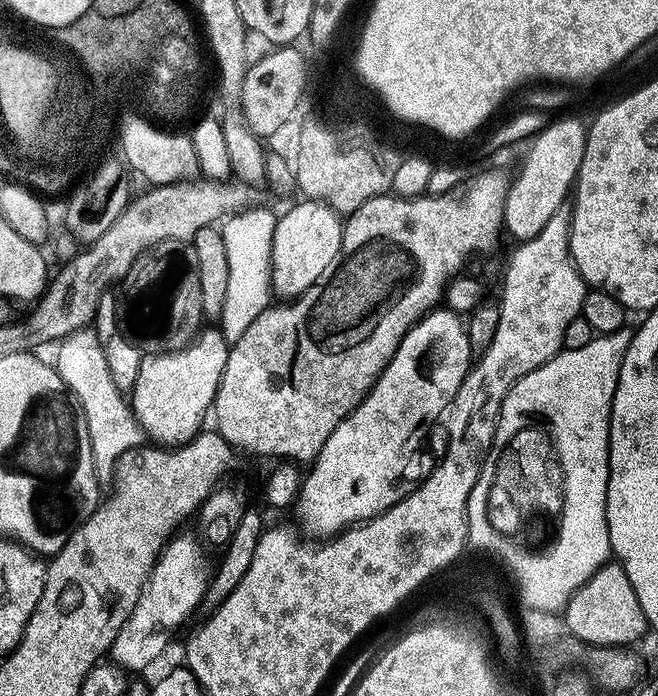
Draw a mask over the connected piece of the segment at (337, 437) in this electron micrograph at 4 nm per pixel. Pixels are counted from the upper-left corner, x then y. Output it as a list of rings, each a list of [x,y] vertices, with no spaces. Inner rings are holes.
[[[440,306],[412,325],[368,396],[337,426],[334,434],[326,438],[326,446],[322,446],[318,458],[307,469],[308,477],[307,474],[303,477],[294,503],[296,520],[301,528],[299,531],[308,538],[331,538],[349,526],[381,516],[385,510],[406,498],[422,479],[422,472],[408,468],[420,444],[420,431],[431,420],[439,416],[441,419],[447,413],[458,394],[460,383],[464,381],[464,375],[473,363],[474,353],[468,341],[468,329],[457,313]]]

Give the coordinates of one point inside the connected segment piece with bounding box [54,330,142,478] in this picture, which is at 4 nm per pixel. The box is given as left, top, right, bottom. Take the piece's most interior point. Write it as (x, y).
(113, 429)

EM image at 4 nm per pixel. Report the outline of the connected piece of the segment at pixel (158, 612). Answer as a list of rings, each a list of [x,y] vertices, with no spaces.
[[[177,534],[160,552],[138,606],[134,606],[134,614],[130,614],[126,626],[118,630],[118,638],[112,643],[110,660],[120,669],[140,674],[143,668],[150,667],[167,650],[172,631],[182,627],[191,618],[192,611],[195,613],[199,609],[207,592],[210,570],[204,562],[205,549],[201,541],[192,536]]]

